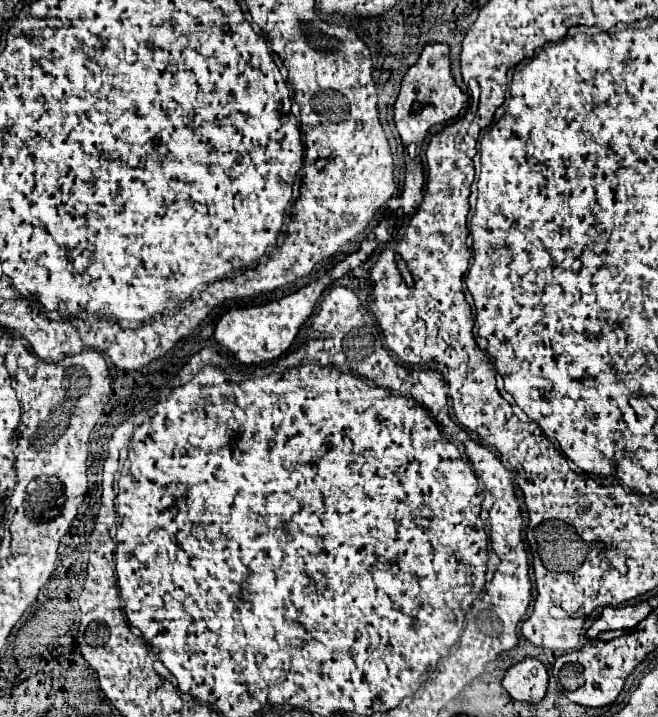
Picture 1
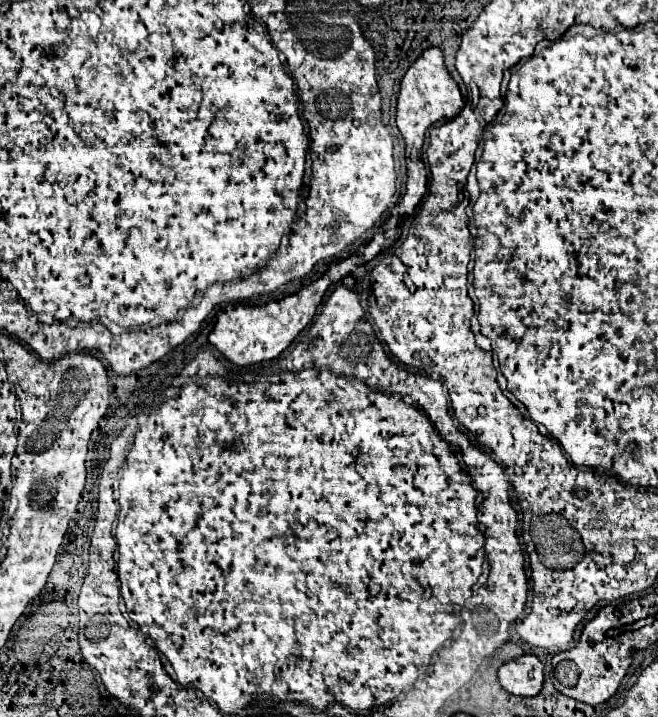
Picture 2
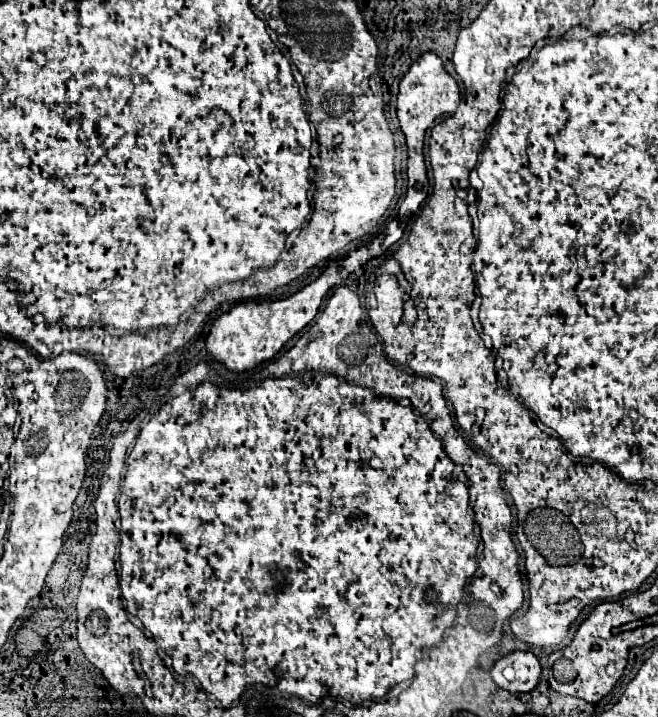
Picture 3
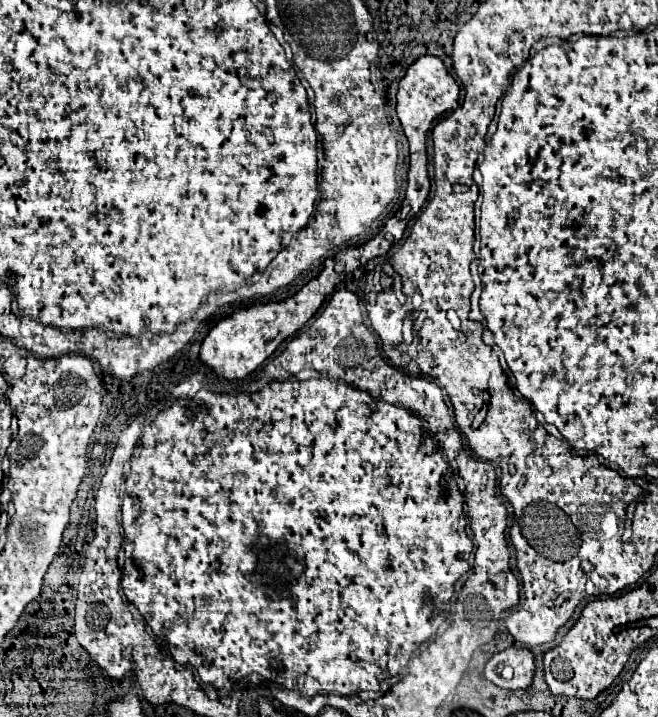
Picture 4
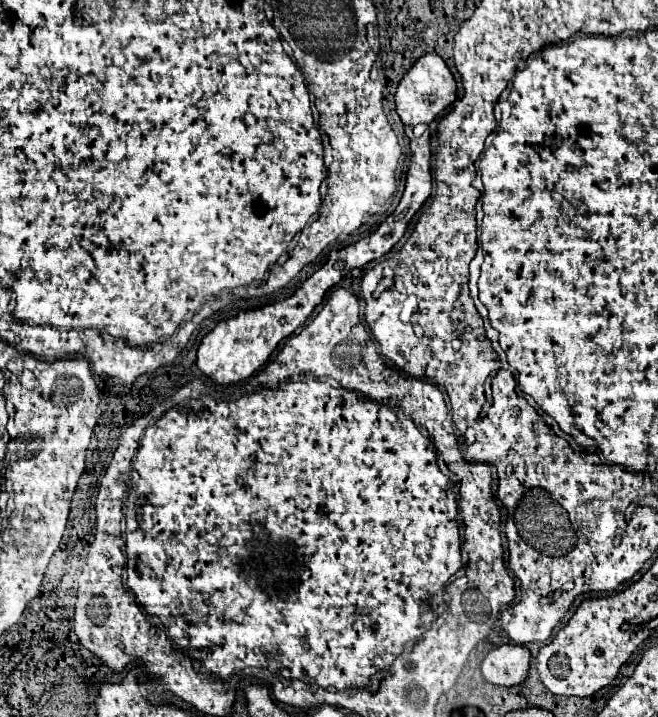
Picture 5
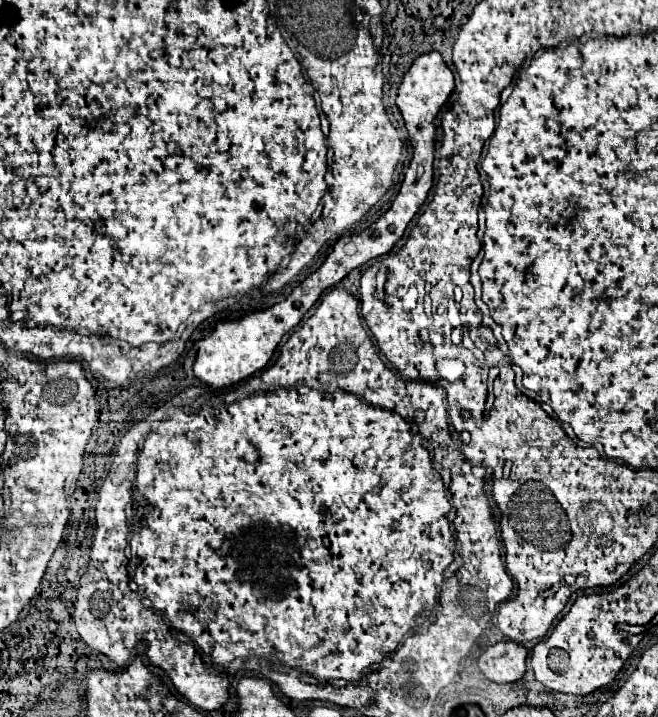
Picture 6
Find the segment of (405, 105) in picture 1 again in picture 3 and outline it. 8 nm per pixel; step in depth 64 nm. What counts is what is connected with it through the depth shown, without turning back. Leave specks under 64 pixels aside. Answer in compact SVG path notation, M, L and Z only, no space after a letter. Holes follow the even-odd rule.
M434 52L422 54L404 74L400 82L400 94L398 94L398 120L400 120L400 128L408 142L408 194L398 204L398 216L417 214L423 206L428 196L428 188L430 188L426 164L424 164L424 152L422 152L424 132L434 124L438 116L454 114L460 101L460 88L456 80L444 70L442 60Z

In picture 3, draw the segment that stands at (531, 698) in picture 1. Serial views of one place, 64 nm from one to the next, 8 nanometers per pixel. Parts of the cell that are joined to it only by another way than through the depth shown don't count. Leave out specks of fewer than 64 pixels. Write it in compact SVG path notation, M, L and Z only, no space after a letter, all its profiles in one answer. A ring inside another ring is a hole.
M514 650L494 662L494 666L490 668L490 676L502 690L530 692L538 684L540 662L532 652ZM506 674L510 674L512 678L508 678Z

